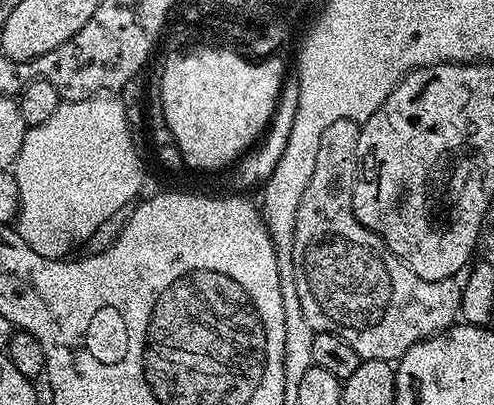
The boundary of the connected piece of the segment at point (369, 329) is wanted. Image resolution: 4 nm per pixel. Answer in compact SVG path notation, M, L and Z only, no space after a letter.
M338 120L319 135L319 145L317 146L317 162L313 166L313 178L309 178L309 187L305 189L305 194L301 198L301 206L297 206L297 226L293 234L293 270L295 271L295 281L297 282L297 298L301 298L301 314L305 314L305 322L309 322L311 331L332 332L337 334L353 350L357 350L360 360L385 360L388 362L398 362L398 360L408 352L417 342L428 340L430 336L436 336L439 332L450 328L452 324L460 319L461 294L463 285L456 277L450 276L444 280L426 280L417 274L397 254L385 246L385 242L373 230L361 226L357 214L353 210L353 190L355 189L355 173L357 165L357 142L359 141L360 125L354 120Z

